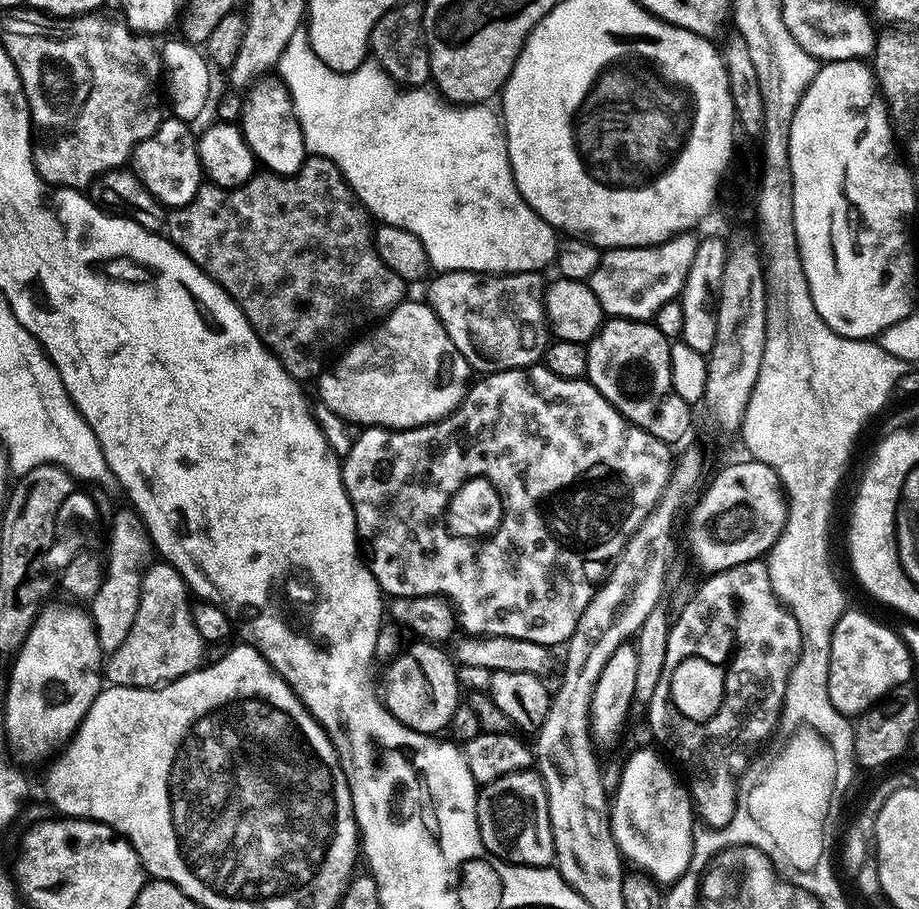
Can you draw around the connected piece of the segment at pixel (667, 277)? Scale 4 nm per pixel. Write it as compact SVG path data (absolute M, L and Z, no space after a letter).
M692 230L679 232L651 248L607 249L600 257L598 270L586 281L590 290L594 290L594 298L598 298L605 317L648 322L666 302L677 299L684 288L686 274L690 274L694 250L700 245L696 234Z

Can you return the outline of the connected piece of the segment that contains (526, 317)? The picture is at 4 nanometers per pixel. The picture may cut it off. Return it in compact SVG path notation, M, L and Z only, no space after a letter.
M470 270L436 272L427 281L429 284L426 303L433 308L434 314L445 327L446 334L450 336L450 340L472 370L487 374L505 372L515 368L529 369L543 361L544 352L550 343L548 315L544 309L544 289L546 287L544 275L543 271L501 272L499 274L471 272Z

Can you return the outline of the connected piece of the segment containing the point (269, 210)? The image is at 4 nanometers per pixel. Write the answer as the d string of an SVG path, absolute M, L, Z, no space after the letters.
M309 155L303 166L293 176L278 176L274 172L264 170L259 174L253 174L246 183L237 188L219 188L218 185L211 182L201 183L198 194L194 194L194 198L189 204L169 211L166 235L209 278L218 282L218 286L222 286L222 290L226 290L226 294L230 294L230 298L239 306L242 314L246 314L246 318L258 334L258 338L268 347L272 355L280 359L283 368L295 380L307 382L311 376L312 380L324 372L329 363L328 352L334 351L339 344L342 344L341 346L347 345L361 331L359 328L363 324L369 323L368 325L371 325L373 322L379 321L381 317L391 312L400 301L405 299L406 282L401 276L394 274L394 270L390 270L390 266L386 266L386 262L382 262L382 258L378 258L376 248L372 244L374 228L368 223L370 223L370 217L364 211L364 205L352 193L352 187L346 182L346 178L340 173L338 166L334 166L334 162L321 156Z

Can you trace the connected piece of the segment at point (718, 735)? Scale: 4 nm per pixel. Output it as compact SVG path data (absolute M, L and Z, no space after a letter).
M763 559L744 560L738 566L711 573L707 578L709 580L704 578L699 581L697 593L694 594L690 604L686 605L685 609L682 610L681 616L671 621L666 660L662 665L662 674L654 689L654 696L646 707L646 714L648 714L648 724L652 727L652 736L661 744L659 747L665 753L672 752L673 758L689 772L688 780L686 776L686 787L689 796L692 797L695 815L699 819L701 816L704 819L703 823L707 827L716 829L724 828L735 812L738 778L748 770L749 765L752 764L756 756L754 755L755 752L763 746L764 740L770 739L769 741L771 741L773 739L780 720L780 711L783 710L788 679L800 657L800 647L804 641L804 636L800 632L796 619L774 594L768 566Z

